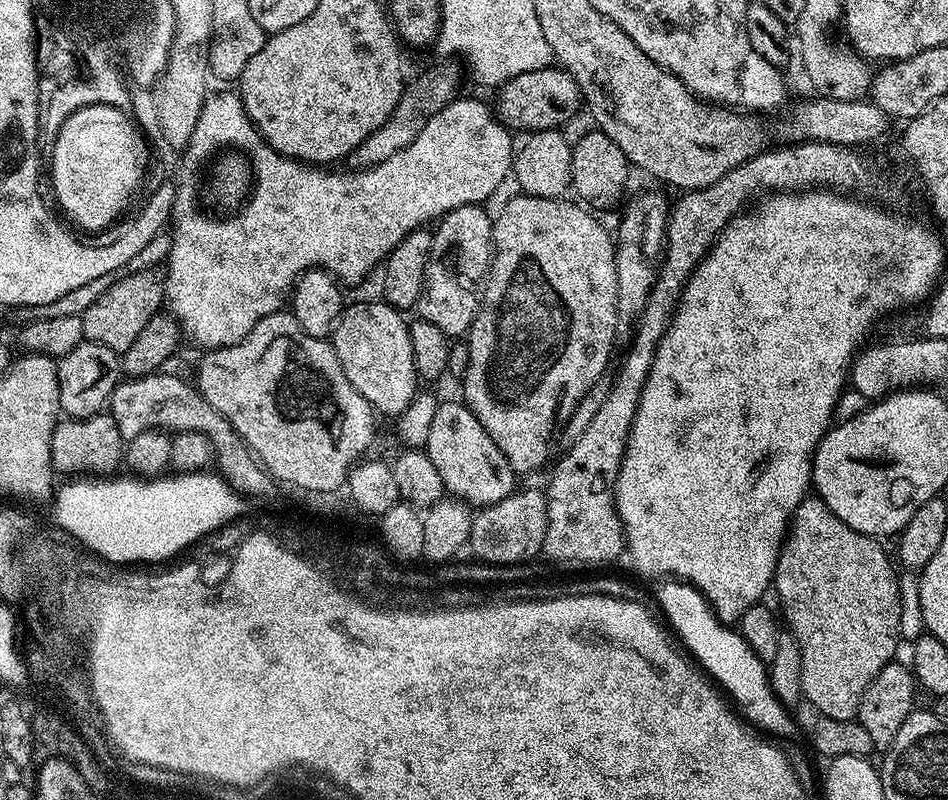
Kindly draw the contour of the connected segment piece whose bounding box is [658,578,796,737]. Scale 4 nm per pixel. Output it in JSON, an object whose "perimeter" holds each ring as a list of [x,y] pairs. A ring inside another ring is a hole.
{"perimeter":[[[676,578],[663,584],[665,585],[658,592],[658,600],[665,616],[686,644],[685,649],[691,657],[740,706],[739,711],[743,719],[759,731],[773,737],[792,735],[796,726],[788,714],[787,705],[781,703],[772,690],[767,663],[754,654],[754,650],[750,649],[739,631],[720,621],[715,609],[705,599],[704,593],[687,581]]]}

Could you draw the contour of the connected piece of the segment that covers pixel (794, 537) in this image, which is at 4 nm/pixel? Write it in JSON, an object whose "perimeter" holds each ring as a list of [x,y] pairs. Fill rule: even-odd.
{"perimeter":[[[805,498],[796,512],[793,514],[788,535],[784,538],[784,544],[780,548],[780,557],[776,563],[776,574],[774,577],[774,592],[780,595],[780,604],[784,607],[784,616],[788,619],[787,627],[800,644],[802,650],[802,690],[804,691],[803,699],[809,700],[817,709],[815,710],[821,716],[838,718],[839,720],[855,720],[860,714],[860,703],[862,694],[866,694],[866,686],[874,682],[878,670],[882,666],[893,663],[896,647],[902,644],[900,634],[900,582],[897,573],[892,573],[892,564],[888,561],[888,556],[884,553],[884,548],[879,539],[875,536],[867,536],[842,522],[838,514],[834,514],[818,498]]]}

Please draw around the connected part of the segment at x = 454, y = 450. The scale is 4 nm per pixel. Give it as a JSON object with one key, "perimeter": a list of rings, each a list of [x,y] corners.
{"perimeter":[[[448,400],[445,404],[443,401],[436,407],[426,445],[430,462],[434,462],[434,470],[438,470],[438,474],[442,476],[445,493],[451,494],[455,499],[462,500],[469,506],[502,502],[502,498],[511,496],[517,487],[518,474],[512,469],[506,454],[498,450],[494,438],[486,434],[482,422],[478,422],[467,404],[456,400]]]}

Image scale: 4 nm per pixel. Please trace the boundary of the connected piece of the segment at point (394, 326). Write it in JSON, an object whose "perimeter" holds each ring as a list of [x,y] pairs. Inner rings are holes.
{"perimeter":[[[380,298],[369,304],[349,303],[341,312],[336,331],[330,337],[338,362],[342,362],[346,378],[350,378],[350,386],[354,386],[354,390],[358,390],[377,413],[385,412],[392,418],[399,417],[406,406],[410,406],[418,391],[409,321],[400,316],[403,316],[401,309],[390,307]]]}

